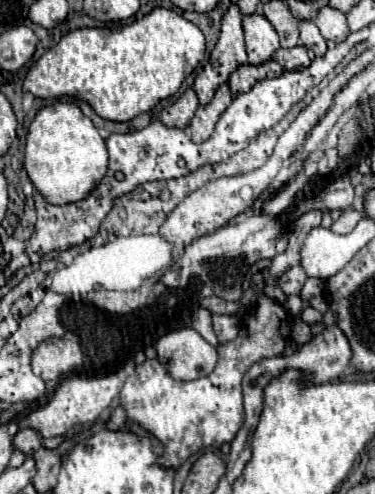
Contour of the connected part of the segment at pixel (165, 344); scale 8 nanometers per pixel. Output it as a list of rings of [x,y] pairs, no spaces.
[[[191,327],[171,331],[155,341],[159,363],[177,381],[193,381],[213,371],[217,351]]]

